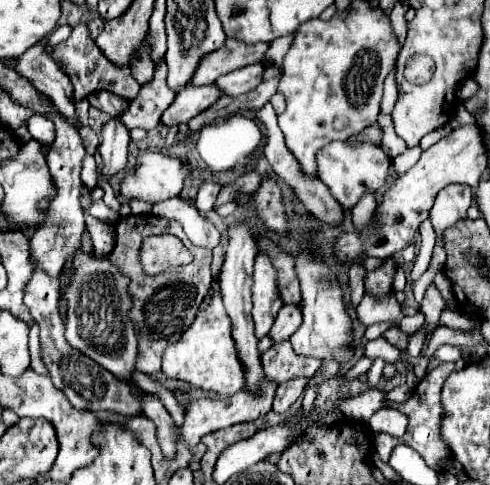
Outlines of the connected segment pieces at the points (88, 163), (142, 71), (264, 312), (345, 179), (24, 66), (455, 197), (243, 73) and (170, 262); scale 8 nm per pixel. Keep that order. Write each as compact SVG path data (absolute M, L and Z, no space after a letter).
M88 153L82 163L81 179L90 190L96 188L96 162L94 162L94 156Z
M140 54L140 62L130 64L130 70L132 70L134 78L138 80L138 84L146 84L146 82L152 80L154 62L148 62L148 58L144 58L144 54Z
M264 254L256 256L254 264L254 286L252 286L252 298L254 298L254 308L252 308L252 318L256 326L256 338L264 338L272 322L276 320L278 310L282 308L278 286L276 286L276 270L272 268L270 260Z
M330 142L328 146L316 152L316 176L330 188L332 196L344 208L352 208L364 192L382 188L388 174L388 166L390 166L390 158L380 150L380 146L368 142L362 144Z
M40 44L28 48L26 54L18 56L12 70L24 76L40 94L48 96L64 116L76 118L70 78L56 66L56 62Z
M450 184L440 190L436 202L430 210L430 220L436 232L446 230L458 220L466 218L466 210L472 204L472 188L464 184Z
M252 64L252 66L244 66L240 70L234 70L230 74L220 76L214 84L226 96L240 96L240 94L254 90L260 84L262 72L264 72L262 64Z
M172 234L148 236L148 238L144 238L144 242L146 244L140 246L140 262L144 264L144 272L150 276L160 274L166 268L176 268L176 266L188 264L193 259L189 250Z

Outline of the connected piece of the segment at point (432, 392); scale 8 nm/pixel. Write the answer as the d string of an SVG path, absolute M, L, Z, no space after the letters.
M442 362L438 368L434 368L428 378L424 382L420 382L414 390L414 394L402 402L402 404L394 404L392 400L384 400L384 408L396 408L396 410L404 410L404 414L410 418L408 422L408 430L404 434L404 444L414 448L430 468L438 468L438 464L450 456L450 448L444 444L444 440L440 438L440 418L442 418L442 406L440 406L440 388L444 384L444 380L448 378L450 372L458 370L458 362Z

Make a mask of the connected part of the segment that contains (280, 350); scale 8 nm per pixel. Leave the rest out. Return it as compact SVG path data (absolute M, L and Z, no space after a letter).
M280 342L280 344L272 344L270 350L266 350L262 356L262 368L268 380L272 382L286 382L292 378L312 378L314 372L320 368L320 360L316 358L302 358L298 356L290 342Z

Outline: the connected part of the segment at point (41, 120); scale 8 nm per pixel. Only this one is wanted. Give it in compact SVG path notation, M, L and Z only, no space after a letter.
M40 114L28 120L28 132L42 146L50 146L52 138L56 138L56 128L52 126L52 120L48 120L46 116L40 116Z

